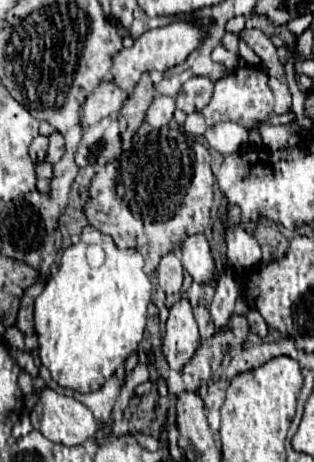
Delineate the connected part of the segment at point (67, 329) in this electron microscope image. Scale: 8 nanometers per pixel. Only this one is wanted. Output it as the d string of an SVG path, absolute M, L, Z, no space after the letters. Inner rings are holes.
M85 227L79 241L63 251L57 275L35 299L41 363L61 387L79 393L101 389L143 341L149 301L151 281L143 271L143 257L135 249L119 249L109 235ZM89 247L101 249L103 261L89 261Z

